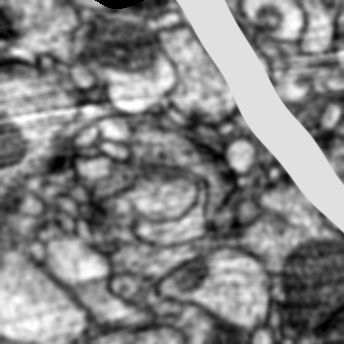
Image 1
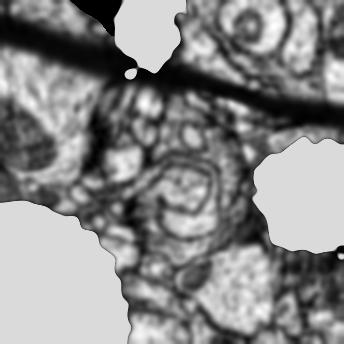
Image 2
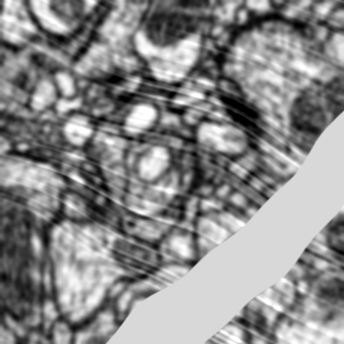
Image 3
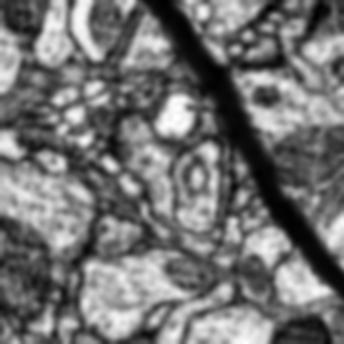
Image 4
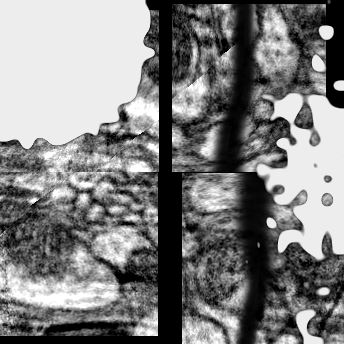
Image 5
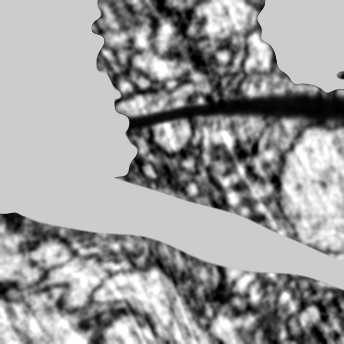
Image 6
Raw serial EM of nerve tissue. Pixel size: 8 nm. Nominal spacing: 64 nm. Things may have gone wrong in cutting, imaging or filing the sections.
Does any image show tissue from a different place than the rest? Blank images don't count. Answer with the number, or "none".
6

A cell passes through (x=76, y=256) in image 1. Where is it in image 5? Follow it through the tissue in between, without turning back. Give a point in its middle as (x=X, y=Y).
(x=144, y=269)

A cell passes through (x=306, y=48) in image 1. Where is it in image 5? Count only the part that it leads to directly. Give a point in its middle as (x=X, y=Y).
(x=278, y=56)

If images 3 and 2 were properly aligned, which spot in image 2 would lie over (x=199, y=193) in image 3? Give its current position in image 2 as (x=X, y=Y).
(x=136, y=226)

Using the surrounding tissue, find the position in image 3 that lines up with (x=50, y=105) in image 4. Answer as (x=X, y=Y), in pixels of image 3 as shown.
(x=29, y=113)

